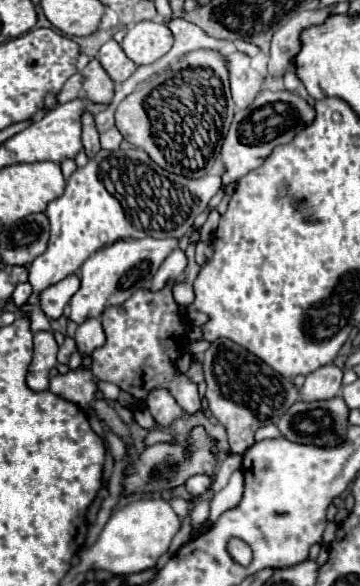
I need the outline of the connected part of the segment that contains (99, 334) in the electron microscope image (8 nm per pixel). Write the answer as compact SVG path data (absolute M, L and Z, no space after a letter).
M86 319L78 329L76 329L76 335L74 335L74 341L78 345L78 349L84 353L92 353L96 347L104 345L106 337L104 337L104 331L102 331L102 325L100 325L100 319Z

